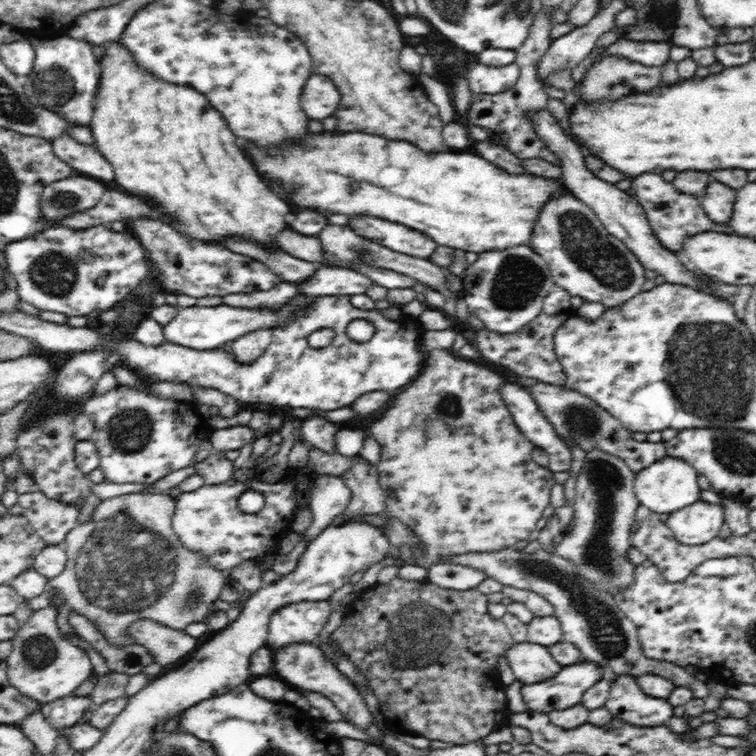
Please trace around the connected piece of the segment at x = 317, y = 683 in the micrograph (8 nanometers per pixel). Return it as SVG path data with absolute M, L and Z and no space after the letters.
M299 642L275 648L273 670L276 670L280 680L298 691L319 692L327 696L344 715L346 722L356 725L364 731L369 728L369 725L375 724L372 713L360 691L336 668L336 665L330 661L330 658L318 645Z

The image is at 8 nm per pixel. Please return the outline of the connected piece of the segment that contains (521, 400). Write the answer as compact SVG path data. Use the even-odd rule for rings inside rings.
M506 383L502 386L501 398L527 440L546 451L549 458L547 468L553 473L568 472L572 466L570 447L540 412L530 390Z

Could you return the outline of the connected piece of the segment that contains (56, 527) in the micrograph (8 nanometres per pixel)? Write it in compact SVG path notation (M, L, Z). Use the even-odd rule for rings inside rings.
M32 490L18 496L18 504L24 509L32 529L50 546L63 545L66 534L76 528L80 506L48 498L43 492Z

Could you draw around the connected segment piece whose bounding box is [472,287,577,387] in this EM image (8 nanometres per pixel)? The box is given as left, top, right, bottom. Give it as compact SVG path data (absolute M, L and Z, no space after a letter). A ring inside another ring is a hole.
M557 287L553 292L548 293L543 301L542 311L526 327L512 334L500 334L481 328L472 343L480 351L482 358L486 358L496 366L512 370L514 374L518 374L518 377L533 378L545 384L564 387L567 375L555 353L553 338L557 328L577 314L572 308L570 298L572 298L570 293Z

